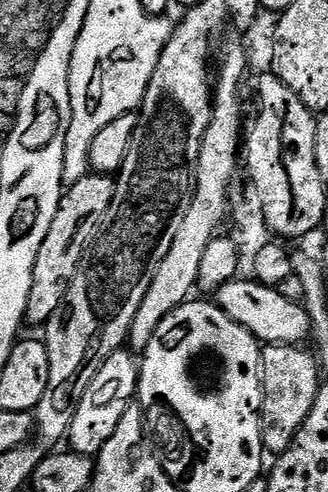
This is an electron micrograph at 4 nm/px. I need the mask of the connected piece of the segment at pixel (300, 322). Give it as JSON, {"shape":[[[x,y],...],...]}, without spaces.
{"shape":[[[233,280],[215,291],[215,305],[225,310],[242,328],[246,328],[264,344],[300,344],[310,334],[308,311],[298,302],[286,300],[279,289],[251,280]]]}

